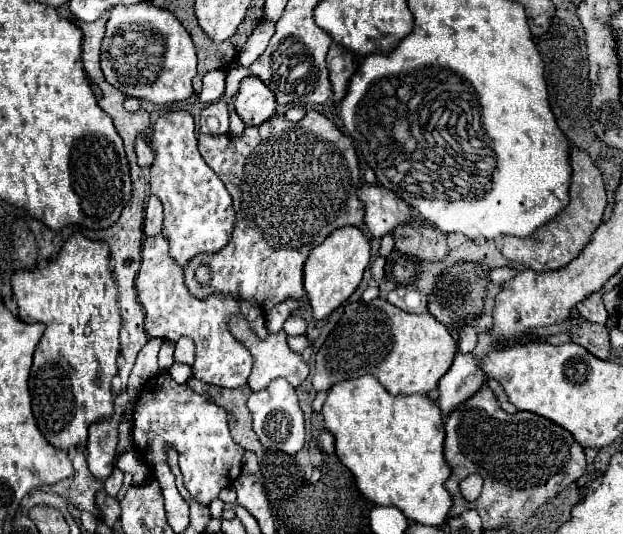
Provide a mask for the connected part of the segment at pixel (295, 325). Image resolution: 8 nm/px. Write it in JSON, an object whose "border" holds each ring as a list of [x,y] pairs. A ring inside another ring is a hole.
{"border":[[[290,316],[286,322],[284,322],[284,330],[288,336],[298,336],[298,334],[304,334],[306,332],[306,324],[300,316]]]}

